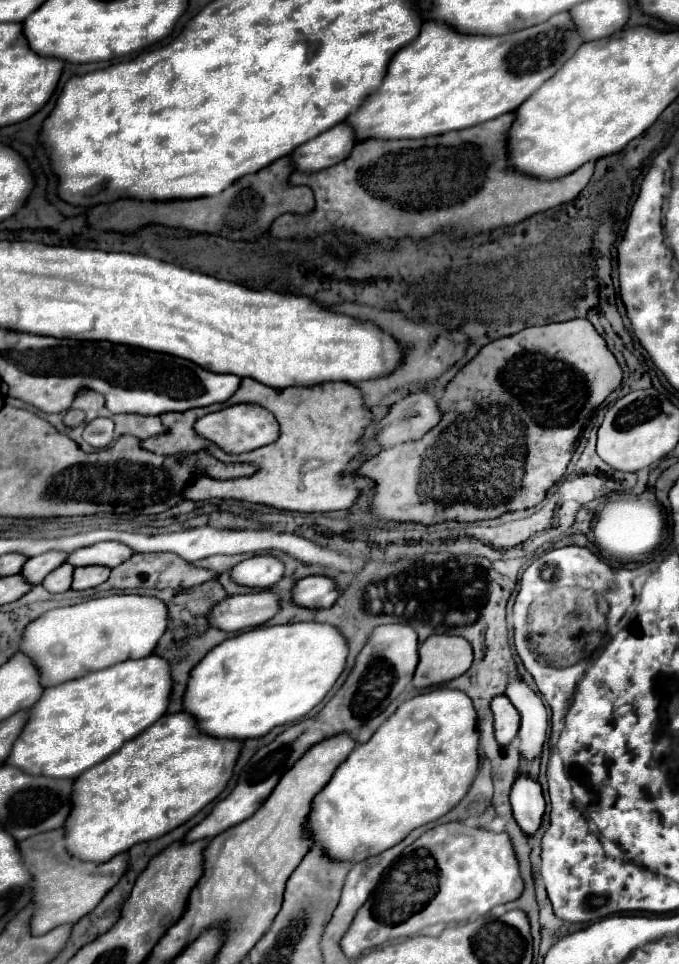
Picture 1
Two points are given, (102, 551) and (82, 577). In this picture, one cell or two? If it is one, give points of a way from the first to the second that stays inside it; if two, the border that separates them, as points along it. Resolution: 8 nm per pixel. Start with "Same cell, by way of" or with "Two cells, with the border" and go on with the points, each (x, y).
Two cells, with the border (75, 568), (99, 565), (111, 569)

